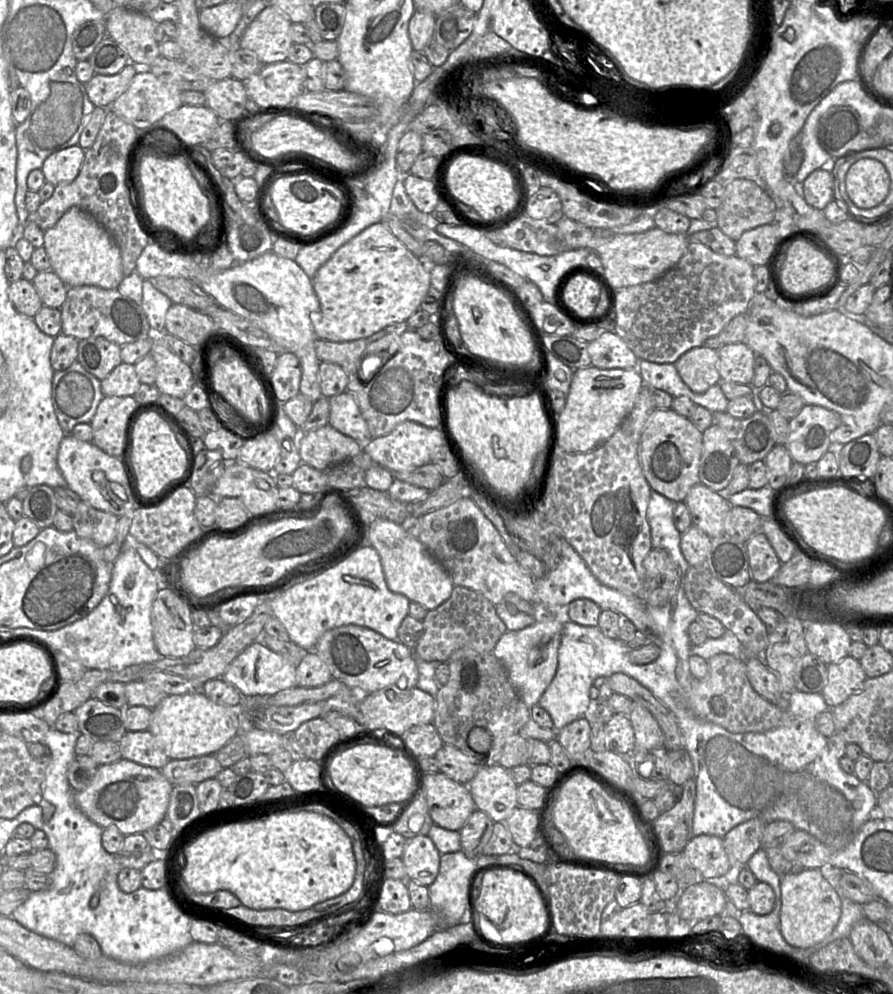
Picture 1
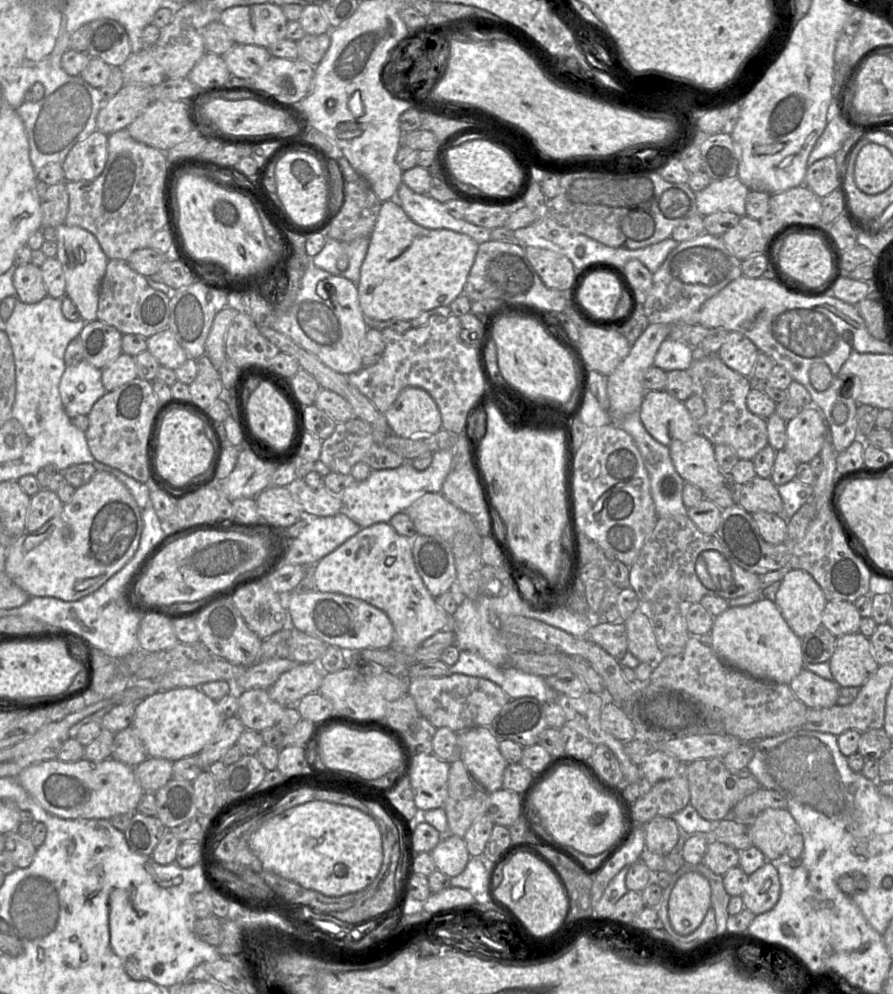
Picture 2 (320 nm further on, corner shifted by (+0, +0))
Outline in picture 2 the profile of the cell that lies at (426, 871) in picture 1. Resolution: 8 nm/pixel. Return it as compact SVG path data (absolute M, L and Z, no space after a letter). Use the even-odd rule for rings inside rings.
M453 834L443 835L430 853L436 869L451 878L462 873L471 858L464 838Z

